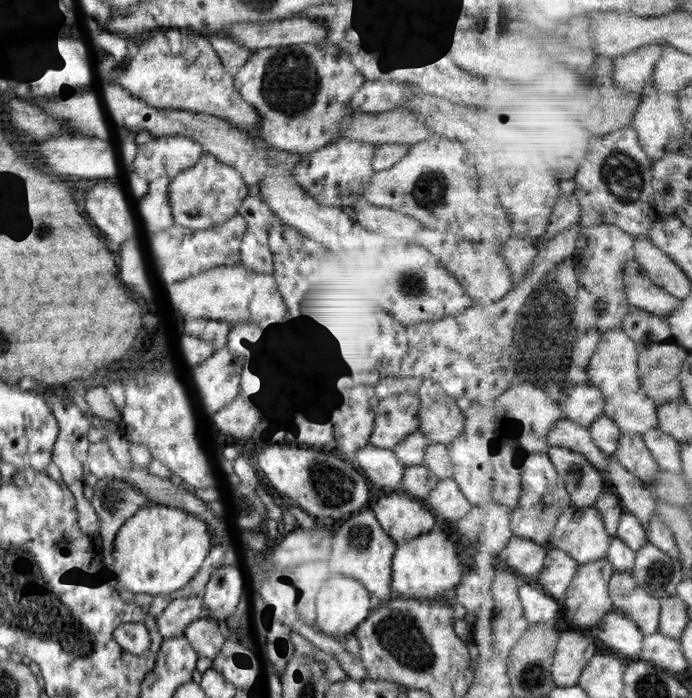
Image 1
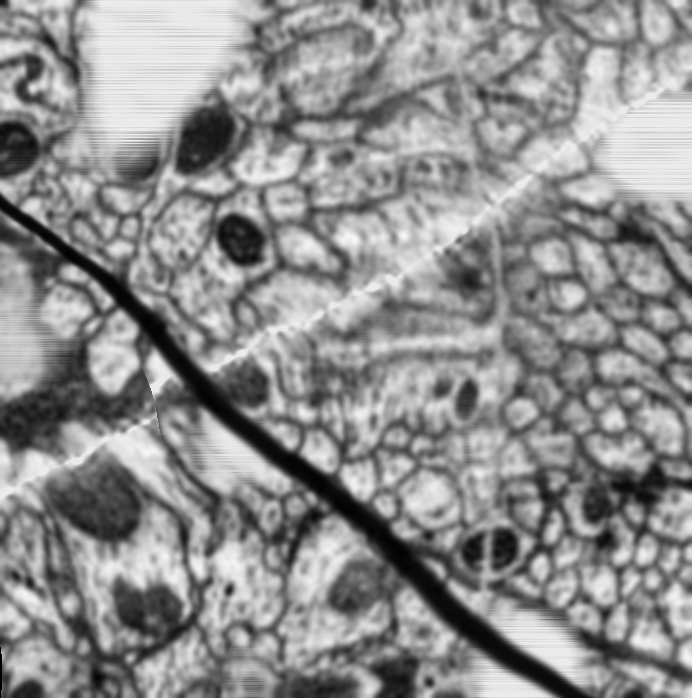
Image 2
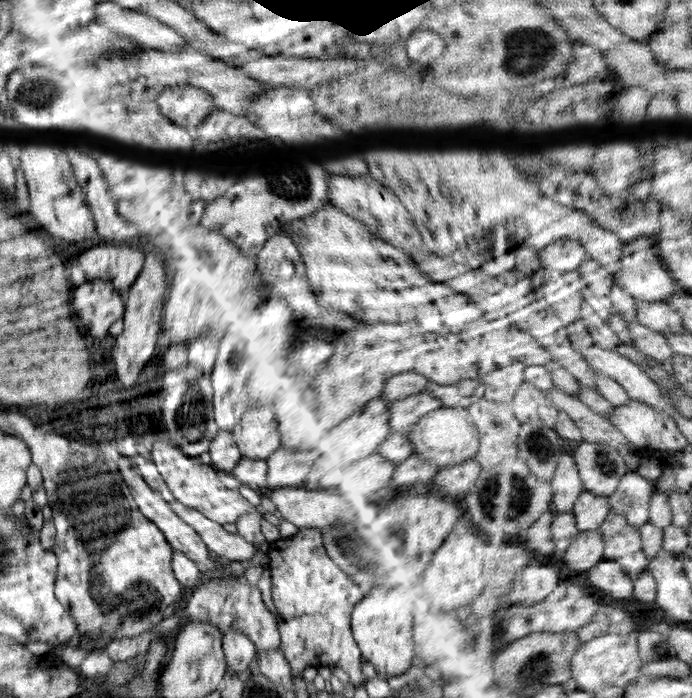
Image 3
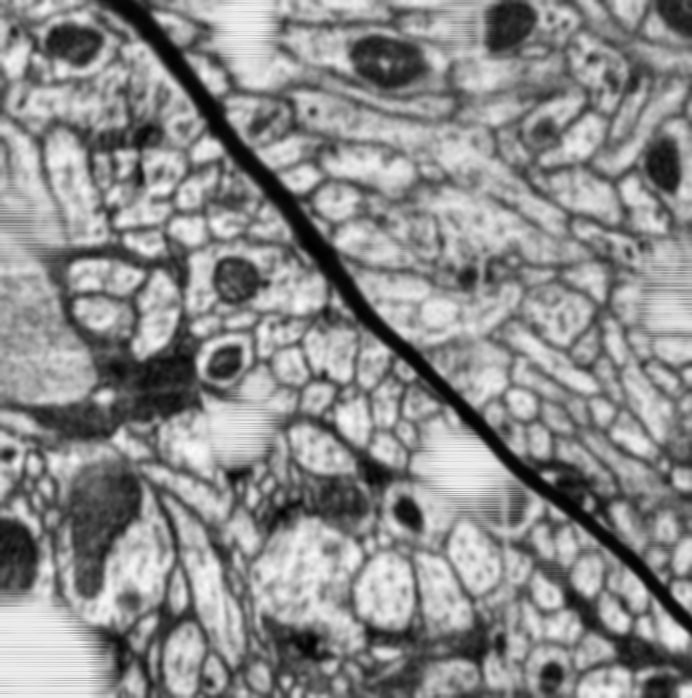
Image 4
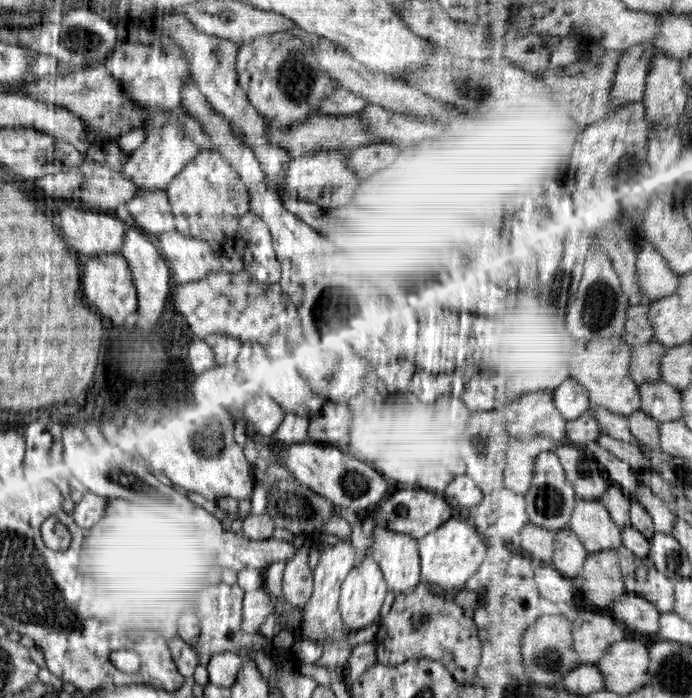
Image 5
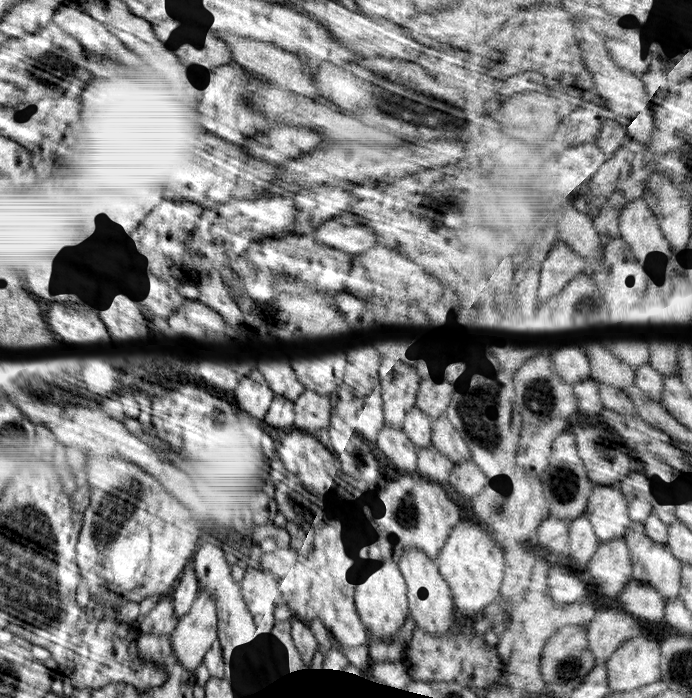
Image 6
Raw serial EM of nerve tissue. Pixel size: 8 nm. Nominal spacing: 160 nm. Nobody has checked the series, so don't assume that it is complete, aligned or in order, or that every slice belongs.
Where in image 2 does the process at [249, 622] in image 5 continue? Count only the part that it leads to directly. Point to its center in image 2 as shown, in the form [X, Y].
[339, 592]

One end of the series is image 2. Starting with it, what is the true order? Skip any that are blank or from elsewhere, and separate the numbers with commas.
2, 3, 4, 6, 5, 1

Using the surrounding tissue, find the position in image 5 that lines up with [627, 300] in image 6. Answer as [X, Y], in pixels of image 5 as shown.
[639, 283]

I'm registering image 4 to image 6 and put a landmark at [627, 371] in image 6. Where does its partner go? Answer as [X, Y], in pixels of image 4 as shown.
[592, 410]

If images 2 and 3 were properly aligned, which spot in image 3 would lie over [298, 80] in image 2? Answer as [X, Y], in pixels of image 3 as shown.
[321, 110]

